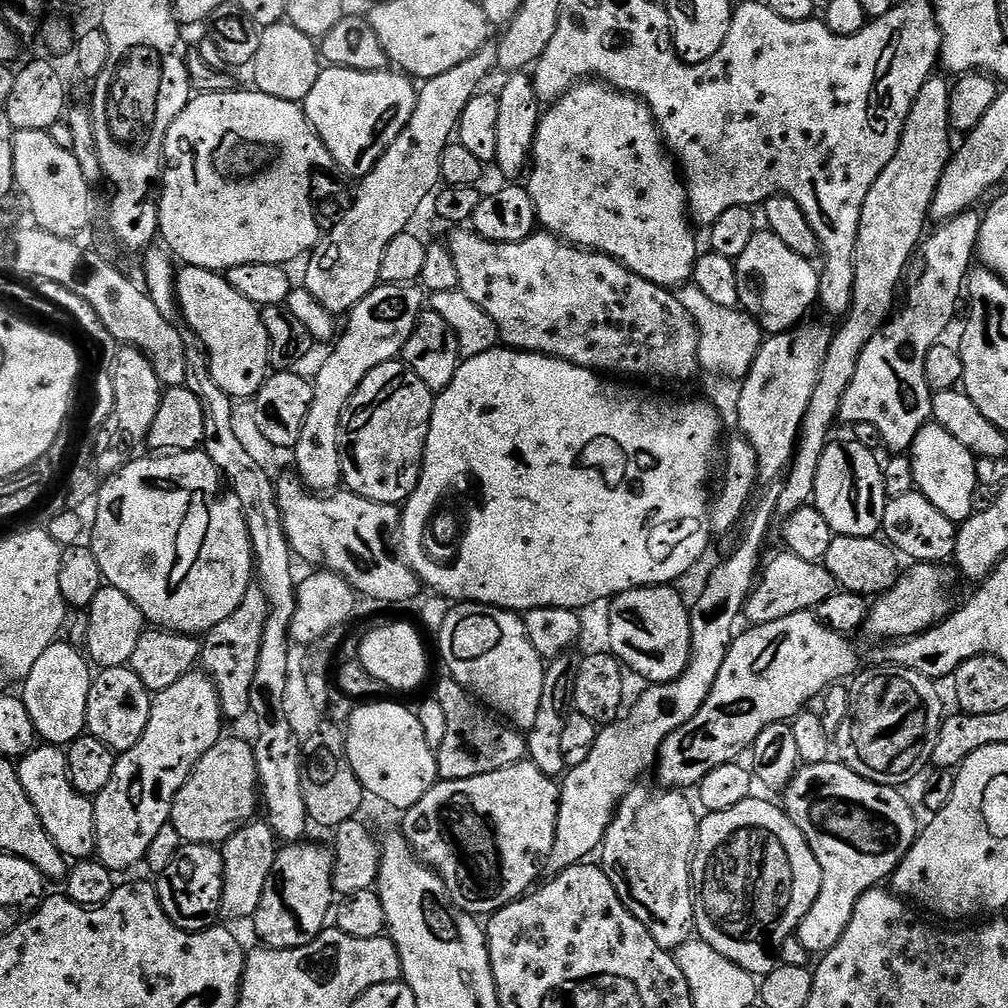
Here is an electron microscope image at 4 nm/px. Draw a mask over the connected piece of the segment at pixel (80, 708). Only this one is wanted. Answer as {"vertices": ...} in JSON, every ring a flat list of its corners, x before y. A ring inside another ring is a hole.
{"vertices":[[57,642,48,647,46,654,42,654,38,662,34,662,34,670,23,677,22,699,26,710,30,710,37,737,45,745,67,746,79,736,85,735,88,726,86,702,90,698,93,675,89,657,79,647,67,642]]}

